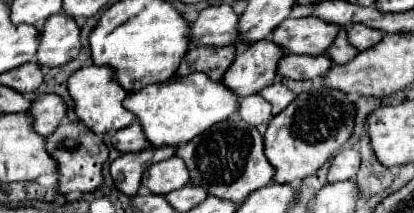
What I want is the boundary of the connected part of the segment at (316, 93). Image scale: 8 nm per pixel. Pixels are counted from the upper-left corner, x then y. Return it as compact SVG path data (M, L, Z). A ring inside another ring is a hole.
M313 86L279 112L265 132L265 156L275 166L275 182L299 182L315 174L353 134L355 104L335 88Z

